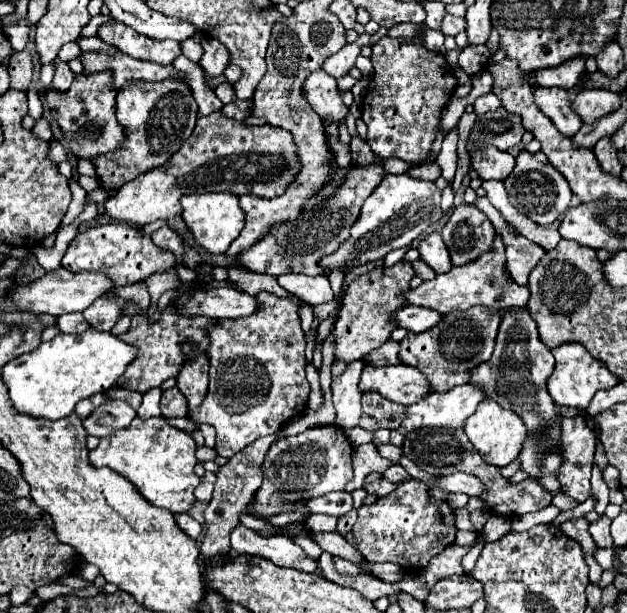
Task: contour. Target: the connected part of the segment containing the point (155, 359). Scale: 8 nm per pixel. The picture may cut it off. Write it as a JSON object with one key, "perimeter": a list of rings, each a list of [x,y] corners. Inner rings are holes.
{"perimeter":[[[169,305],[163,311],[161,321],[153,323],[153,325],[147,321],[147,317],[141,317],[141,315],[131,317],[131,329],[125,335],[121,335],[121,339],[125,343],[131,343],[133,347],[137,347],[139,357],[125,369],[121,379],[117,379],[117,387],[147,393],[149,389],[159,387],[165,379],[175,377],[181,371],[181,365],[185,363],[185,355],[179,347],[183,341],[207,351],[207,347],[209,347],[209,337],[205,333],[207,325],[213,325],[213,319],[209,319],[209,317],[183,317],[175,311],[173,305]]]}

